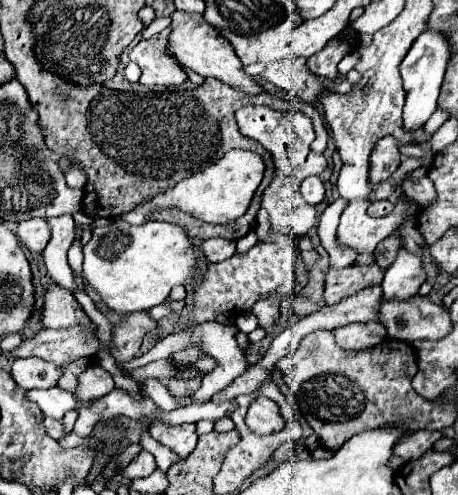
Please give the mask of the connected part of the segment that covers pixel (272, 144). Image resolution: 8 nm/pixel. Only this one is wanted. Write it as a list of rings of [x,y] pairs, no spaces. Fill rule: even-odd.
[[[265,105],[241,107],[235,113],[235,119],[239,123],[239,131],[245,137],[259,141],[273,155],[273,161],[275,161],[273,181],[263,191],[263,201],[261,201],[261,205],[269,211],[271,231],[277,235],[305,235],[309,231],[307,223],[309,225],[313,223],[311,227],[317,225],[317,215],[315,215],[315,209],[303,201],[297,185],[301,185],[301,181],[309,175],[321,175],[321,171],[327,167],[325,157],[311,151],[311,143],[315,139],[311,119],[301,111],[293,111],[293,113],[275,111]],[[293,185],[297,187],[297,191],[293,189]]]

